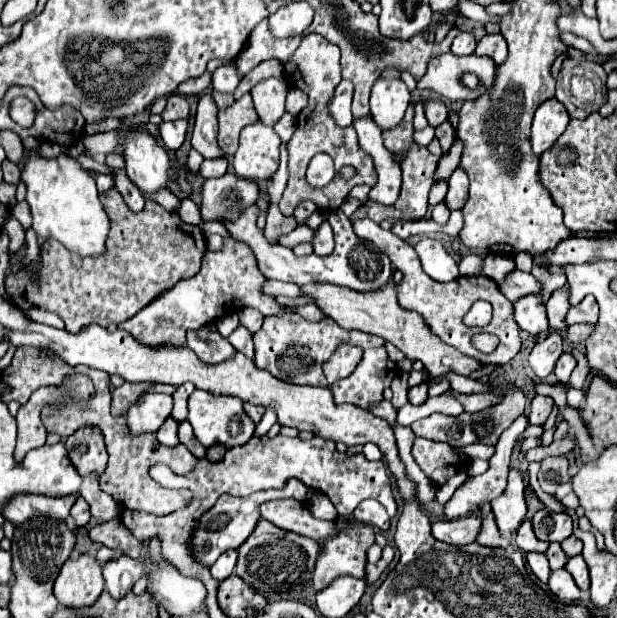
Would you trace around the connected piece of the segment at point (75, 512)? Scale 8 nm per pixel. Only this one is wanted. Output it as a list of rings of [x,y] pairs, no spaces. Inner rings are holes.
[[[79,496],[77,502],[73,504],[73,508],[71,508],[71,516],[73,516],[73,520],[75,520],[77,526],[85,526],[85,524],[89,522],[89,518],[91,518],[91,514],[89,514],[89,504],[85,502],[83,496]]]

